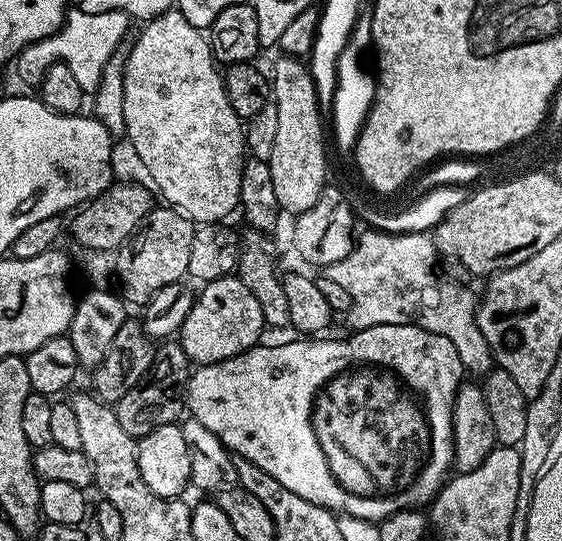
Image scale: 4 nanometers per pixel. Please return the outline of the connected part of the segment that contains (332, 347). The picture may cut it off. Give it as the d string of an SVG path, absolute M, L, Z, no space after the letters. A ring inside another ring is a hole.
M376 325L375 327L358 329L350 332L348 335L350 337L333 337L330 341L321 341L325 339L297 339L301 341L285 341L282 345L258 343L253 348L248 349L246 353L240 353L231 359L223 359L219 363L211 363L210 365L194 368L189 374L189 381L185 385L185 409L192 420L203 423L203 427L207 427L207 431L211 431L216 435L225 444L225 448L230 453L255 463L255 467L263 467L263 471L267 471L267 475L271 475L271 479L279 479L279 483L283 487L287 487L287 491L295 491L295 495L299 495L302 499L307 499L307 503L315 503L319 507L331 510L335 515L344 514L347 517L367 519L374 523L380 523L404 509L428 506L450 476L453 469L453 404L457 398L457 388L463 384L463 377L461 377L463 366L459 359L459 351L455 351L455 343L451 343L451 339L447 339L443 335L435 335L431 331L419 328L418 325Z

